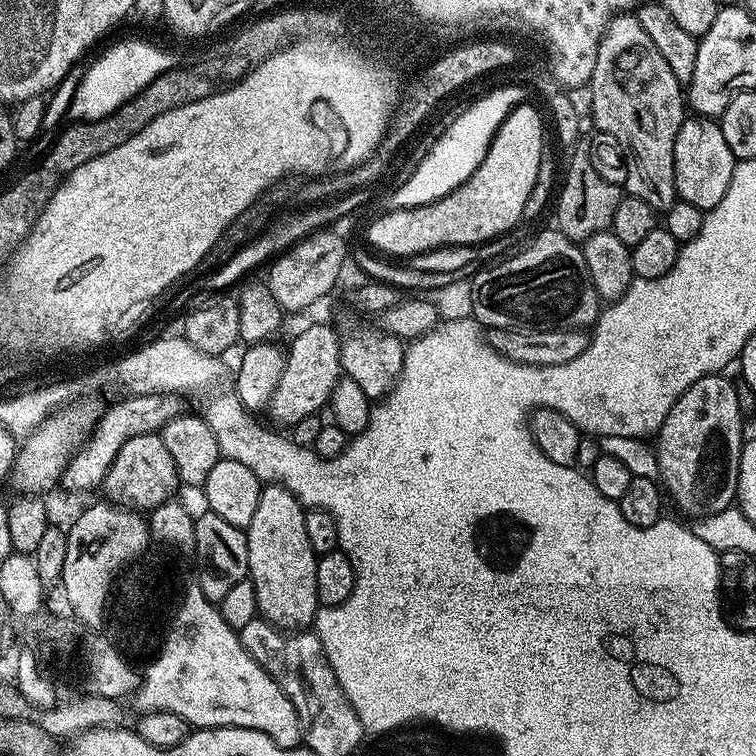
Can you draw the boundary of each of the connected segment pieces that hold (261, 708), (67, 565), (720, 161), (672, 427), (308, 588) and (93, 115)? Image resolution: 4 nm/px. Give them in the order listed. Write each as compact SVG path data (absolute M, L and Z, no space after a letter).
M188 592L181 621L172 627L171 637L159 649L163 656L155 668L146 668L142 676L140 691L134 700L141 704L144 712L173 712L178 714L193 729L198 728L249 728L266 734L278 746L295 748L301 743L300 719L286 694L275 678L244 649L240 633L222 618L219 607L206 598L206 594Z
M94 502L67 531L66 560L62 565L59 583L64 584L67 605L76 604L84 620L100 617L104 593L112 574L128 556L138 557L149 551L148 521L139 511L121 508L111 502Z
M699 114L689 115L682 122L678 134L674 138L674 182L679 199L690 202L690 206L698 206L705 210L718 206L730 186L730 178L737 166L734 154L730 154L730 146L726 146L726 138L722 138L722 130L715 119Z
M713 374L698 378L698 382L694 382L694 386L690 386L690 390L686 390L686 394L682 394L682 398L674 402L670 414L666 414L666 418L658 426L657 432L660 433L657 434L656 440L654 439L658 480L667 499L671 503L672 500L676 503L681 517L699 518L718 514L733 507L736 499L738 462L746 439L746 431L744 432L746 420L739 410L736 385L726 377L724 374Z
M264 484L258 510L250 518L248 533L248 579L254 586L256 610L269 624L281 630L304 630L315 621L316 551L306 538L304 505L280 484Z
M142 40L118 42L106 49L90 66L77 86L67 117L75 123L98 121L136 97L154 78L175 67L173 56Z

